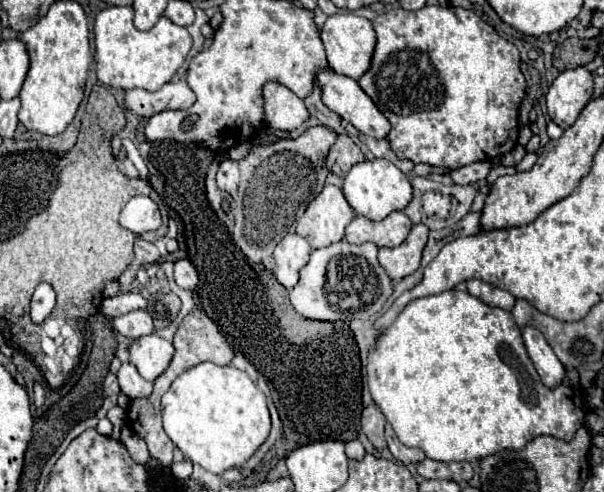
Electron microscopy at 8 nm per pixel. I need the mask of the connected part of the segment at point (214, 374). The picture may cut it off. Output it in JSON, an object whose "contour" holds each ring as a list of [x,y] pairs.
{"contour":[[[211,362],[197,364],[175,378],[171,388],[161,398],[161,414],[167,436],[185,454],[185,458],[213,474],[221,474],[229,468],[243,466],[265,442],[271,428],[265,394],[251,382],[251,378],[233,366],[217,366]]]}

